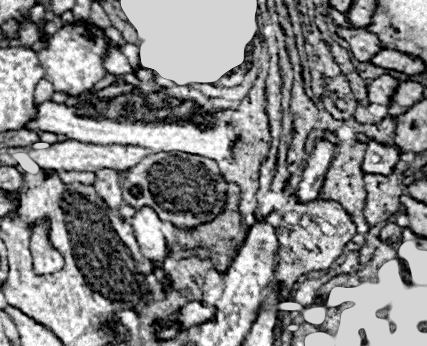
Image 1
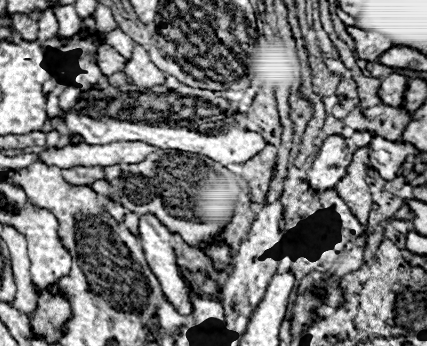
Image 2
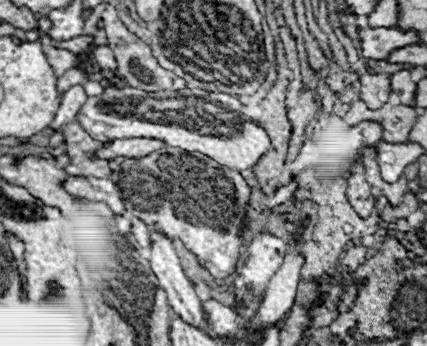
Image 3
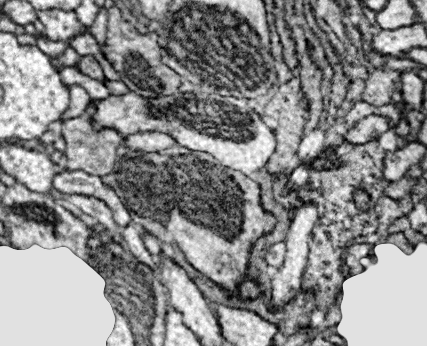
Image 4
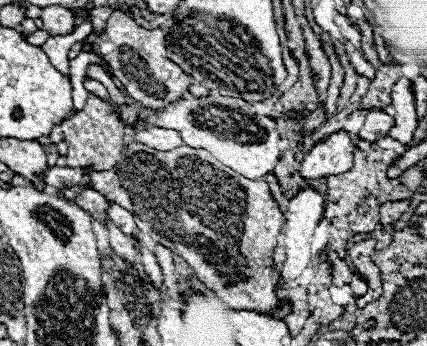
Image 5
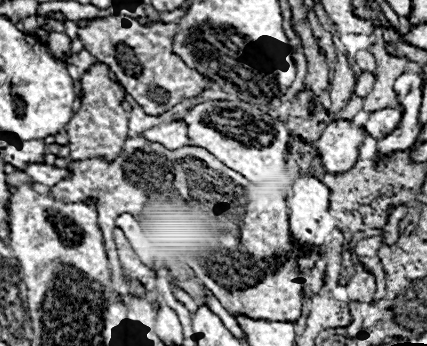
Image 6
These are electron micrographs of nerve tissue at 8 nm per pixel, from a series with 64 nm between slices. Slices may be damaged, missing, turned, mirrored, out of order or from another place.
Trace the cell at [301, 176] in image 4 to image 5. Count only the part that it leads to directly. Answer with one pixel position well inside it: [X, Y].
[331, 157]

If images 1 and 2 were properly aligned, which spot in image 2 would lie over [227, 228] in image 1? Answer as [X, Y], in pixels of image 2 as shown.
[227, 228]

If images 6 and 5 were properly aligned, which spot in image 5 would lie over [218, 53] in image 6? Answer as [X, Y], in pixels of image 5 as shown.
[218, 53]

